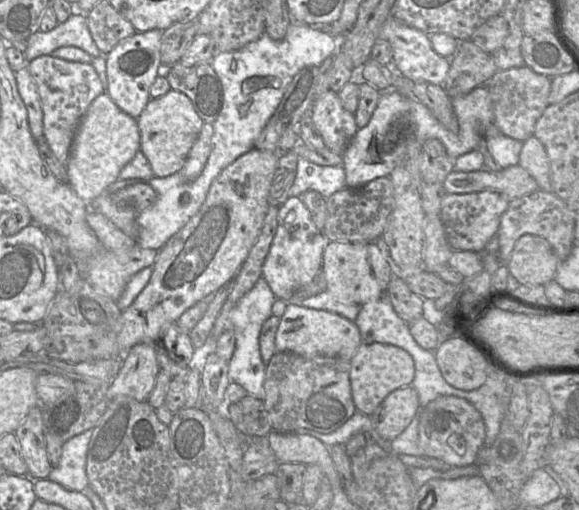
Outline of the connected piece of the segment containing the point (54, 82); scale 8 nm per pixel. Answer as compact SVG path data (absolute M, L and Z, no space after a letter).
M42 55L27 62L34 80L43 112L43 138L57 160L67 165L70 148L77 128L93 100L106 92L91 63L72 62L52 55Z

